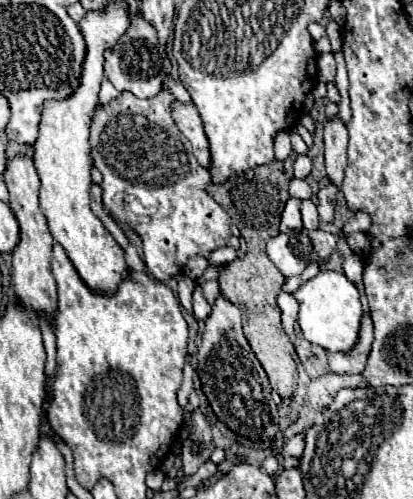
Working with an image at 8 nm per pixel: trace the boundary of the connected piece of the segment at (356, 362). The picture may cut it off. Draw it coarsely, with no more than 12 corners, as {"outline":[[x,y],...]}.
{"outline":[[362,316],[360,338],[350,352],[330,354],[334,374],[360,374],[374,342],[372,320]]}

